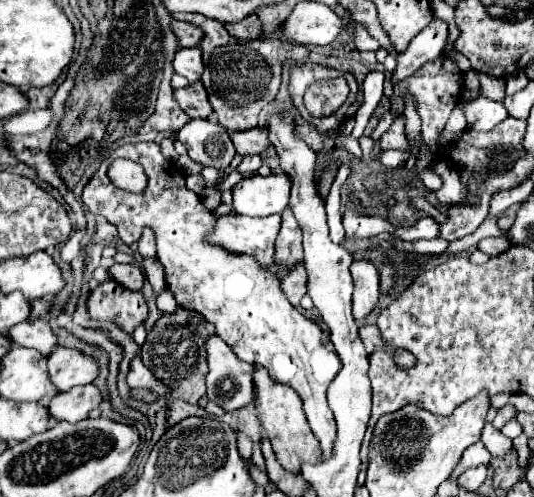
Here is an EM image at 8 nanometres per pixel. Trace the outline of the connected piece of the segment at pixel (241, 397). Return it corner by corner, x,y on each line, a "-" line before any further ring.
217,335
207,339
207,363
209,363
209,375
207,375
207,397
213,403
219,403
227,411
243,409
251,403
255,403
255,385
253,385
253,373
255,365
241,361
229,345
219,339

